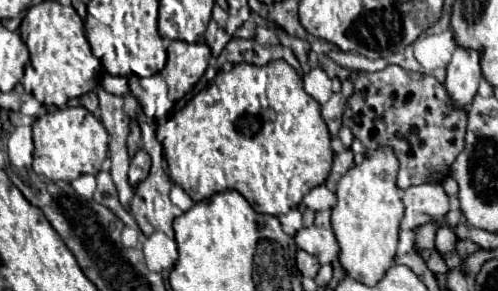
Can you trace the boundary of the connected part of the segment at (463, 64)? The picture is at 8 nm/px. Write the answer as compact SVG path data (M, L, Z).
M457 47L451 63L447 65L445 89L457 109L467 109L477 95L477 85L481 81L479 53L471 49Z

